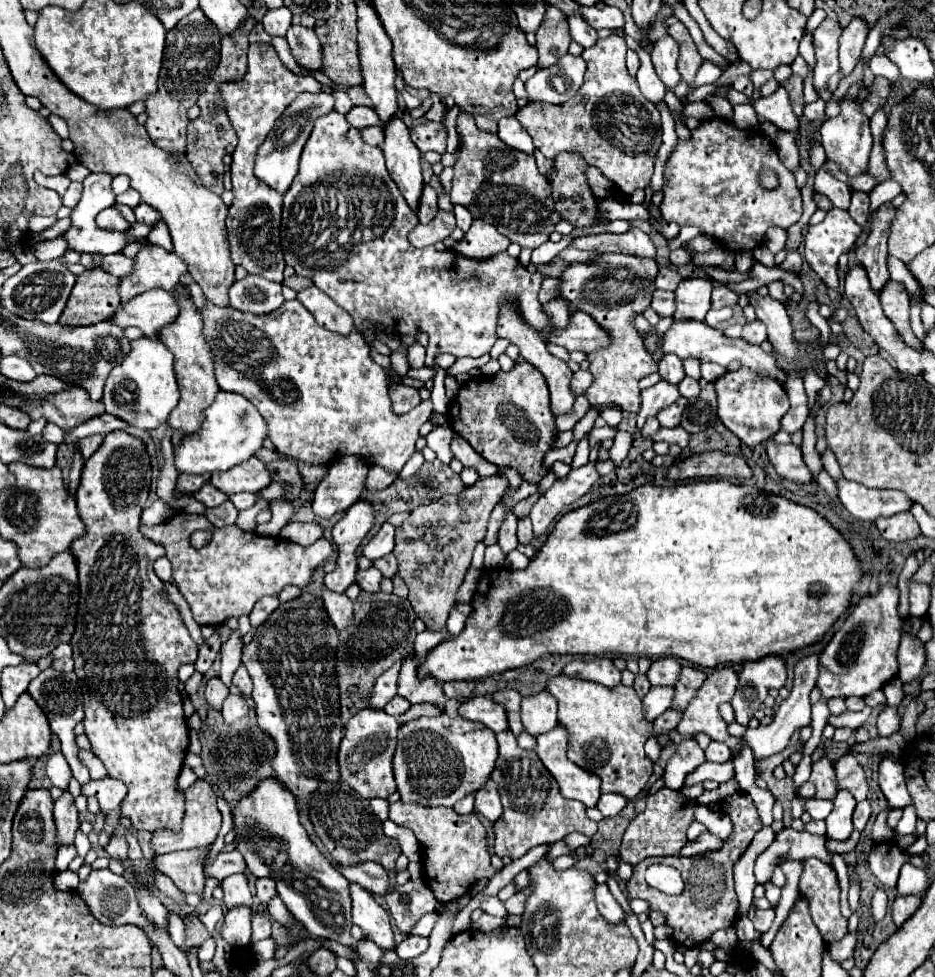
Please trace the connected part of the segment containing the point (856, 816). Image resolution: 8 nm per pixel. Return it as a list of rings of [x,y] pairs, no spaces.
[[[867,800],[859,802],[857,808],[855,808],[855,812],[853,812],[853,826],[861,832],[861,830],[865,828],[865,824],[867,824],[869,816],[871,816],[871,806],[869,806],[869,802],[867,802]]]

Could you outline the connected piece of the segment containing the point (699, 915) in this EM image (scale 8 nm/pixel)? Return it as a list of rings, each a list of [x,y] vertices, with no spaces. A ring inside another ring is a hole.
[[[737,792],[737,794],[729,796],[721,804],[721,808],[733,820],[733,834],[723,844],[721,850],[699,854],[699,856],[693,856],[693,858],[681,858],[681,856],[645,858],[643,862],[639,862],[639,866],[633,868],[633,876],[627,882],[627,890],[629,890],[631,898],[643,898],[651,904],[651,910],[663,912],[665,914],[665,924],[673,928],[671,942],[681,944],[685,948],[695,948],[697,944],[707,942],[715,930],[733,924],[735,912],[737,912],[737,906],[739,906],[737,896],[735,896],[735,888],[733,888],[733,866],[741,858],[741,854],[747,850],[747,846],[751,844],[755,832],[763,826],[761,818],[757,814],[757,806],[743,792]],[[653,862],[669,864],[669,866],[673,866],[681,872],[681,878],[685,882],[685,890],[679,896],[667,896],[659,890],[653,890],[645,882],[645,870]]]

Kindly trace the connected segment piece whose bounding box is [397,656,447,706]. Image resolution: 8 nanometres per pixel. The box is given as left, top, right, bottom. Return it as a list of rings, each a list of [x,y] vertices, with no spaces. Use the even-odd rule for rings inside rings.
[[[405,658],[401,672],[399,672],[399,696],[405,696],[411,704],[417,702],[433,702],[437,706],[443,706],[447,702],[447,696],[441,690],[441,684],[435,682],[435,678],[419,678],[419,658]]]

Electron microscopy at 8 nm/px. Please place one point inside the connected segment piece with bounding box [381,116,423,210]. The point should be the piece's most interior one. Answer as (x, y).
(403, 158)

